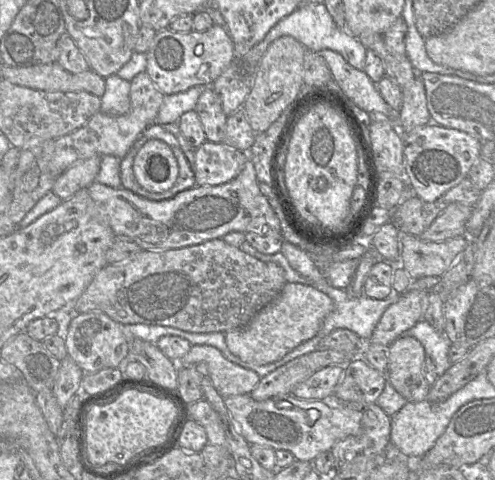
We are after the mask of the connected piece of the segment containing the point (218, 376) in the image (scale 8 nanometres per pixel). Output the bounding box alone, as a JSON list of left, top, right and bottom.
[179,345,260,398]

